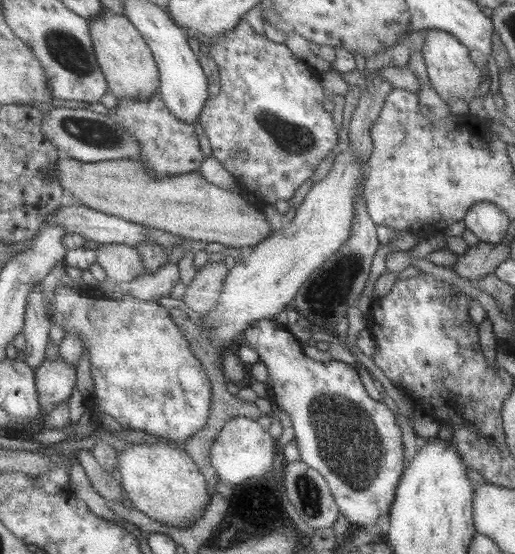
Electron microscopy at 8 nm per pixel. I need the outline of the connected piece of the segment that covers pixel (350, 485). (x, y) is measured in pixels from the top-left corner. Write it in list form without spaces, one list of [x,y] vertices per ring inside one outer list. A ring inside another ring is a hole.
[[[275,319],[256,321],[245,331],[247,344],[253,347],[260,361],[269,371],[268,398],[275,401],[291,418],[294,440],[300,450],[301,461],[318,470],[328,482],[341,514],[358,526],[374,525],[381,514],[388,514],[399,479],[402,477],[403,441],[401,429],[395,415],[381,400],[375,400],[367,393],[355,366],[339,360],[317,362],[303,352],[303,344]]]

